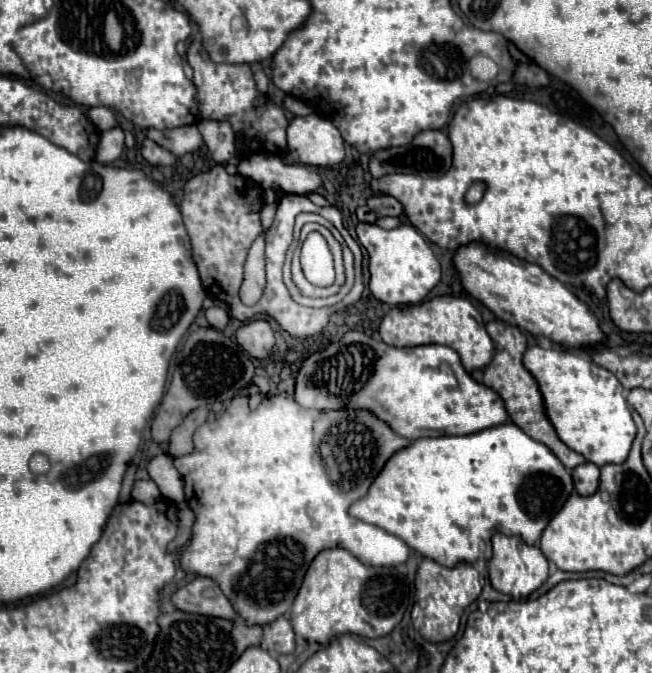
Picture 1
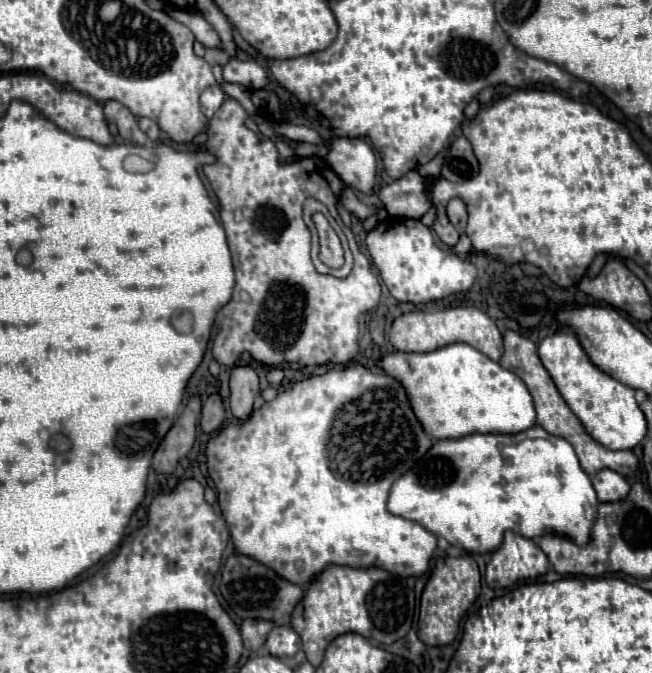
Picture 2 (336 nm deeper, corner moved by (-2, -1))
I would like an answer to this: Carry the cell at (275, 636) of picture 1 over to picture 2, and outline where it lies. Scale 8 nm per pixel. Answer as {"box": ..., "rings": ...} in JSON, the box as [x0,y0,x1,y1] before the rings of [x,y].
{"box":[266,627,300,657],"rings":[[[274,627],[268,633],[266,647],[274,657],[292,657],[300,649],[300,637],[292,627]]]}

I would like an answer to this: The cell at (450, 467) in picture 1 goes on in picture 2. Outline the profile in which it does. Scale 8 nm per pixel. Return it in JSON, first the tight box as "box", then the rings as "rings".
{"box":[388,425,596,553],"rings":[[[540,425],[526,429],[516,437],[474,433],[462,439],[436,441],[414,469],[410,469],[392,485],[388,499],[390,513],[416,521],[438,537],[444,537],[450,545],[466,549],[470,553],[496,551],[506,531],[524,533],[524,537],[528,539],[556,533],[570,537],[578,545],[588,545],[590,531],[596,521],[596,509],[596,491],[590,477],[580,467],[572,445],[562,437],[550,435]]]}

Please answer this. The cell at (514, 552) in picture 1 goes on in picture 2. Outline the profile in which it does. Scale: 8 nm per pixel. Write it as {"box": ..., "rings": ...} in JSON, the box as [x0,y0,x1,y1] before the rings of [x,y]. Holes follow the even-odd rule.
{"box":[486,531,546,589],"rings":[[[508,531],[502,545],[492,553],[490,563],[486,565],[486,585],[492,589],[510,587],[524,579],[536,579],[538,575],[544,575],[546,569],[546,553],[532,539]],[[526,553],[534,555],[528,557]]]}

